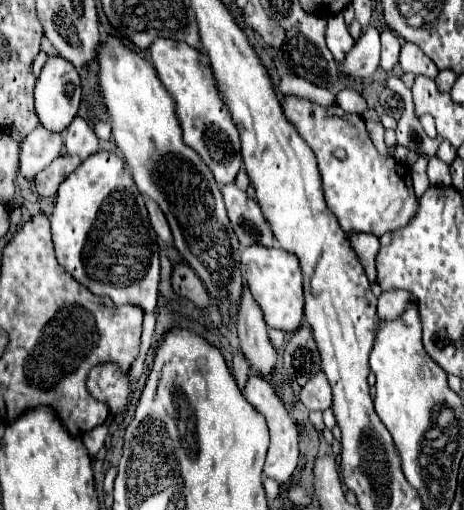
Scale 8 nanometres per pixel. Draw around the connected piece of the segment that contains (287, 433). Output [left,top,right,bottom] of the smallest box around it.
[243,375,299,485]

